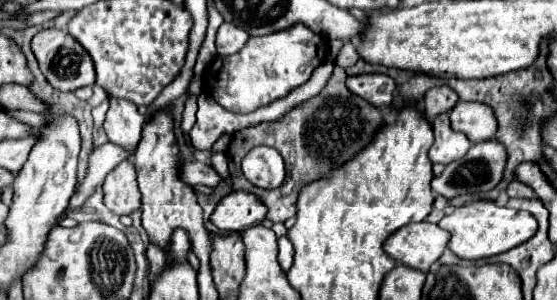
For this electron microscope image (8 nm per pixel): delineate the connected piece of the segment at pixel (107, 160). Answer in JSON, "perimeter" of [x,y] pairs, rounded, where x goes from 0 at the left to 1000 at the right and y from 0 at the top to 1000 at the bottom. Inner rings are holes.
{"perimeter":[[[192,477],[192,483],[174,490],[171,510],[163,510],[163,523],[160,523],[160,570],[156,570],[156,590],[153,590],[153,603],[145,610],[142,637],[131,650],[127,683],[124,683],[124,697],[113,710],[113,723],[117,723],[127,697],[149,683],[153,663],[171,637],[171,623],[185,610],[192,570],[199,570],[210,543],[217,543],[217,537],[228,530],[228,523],[232,523],[228,497],[217,497],[217,490],[203,483],[203,477]]]}

